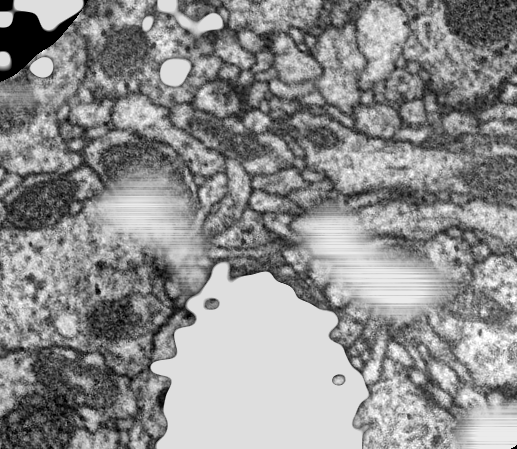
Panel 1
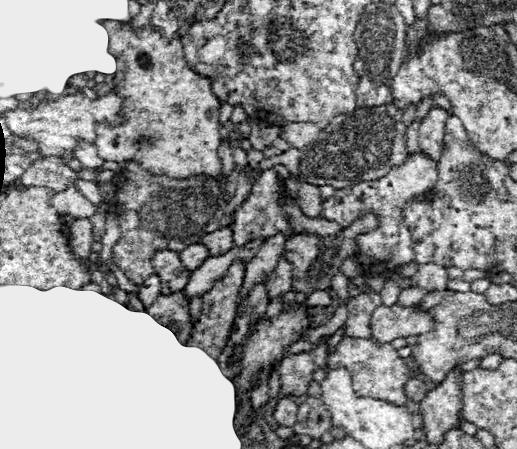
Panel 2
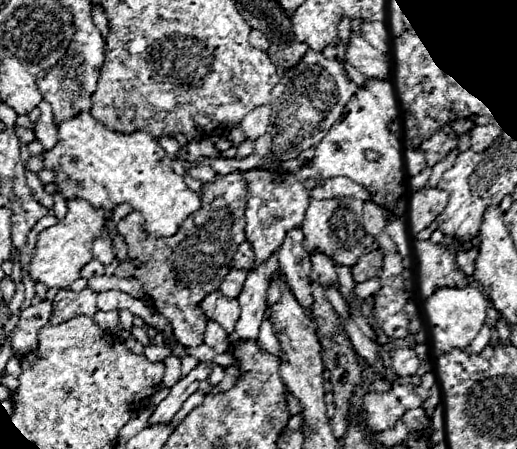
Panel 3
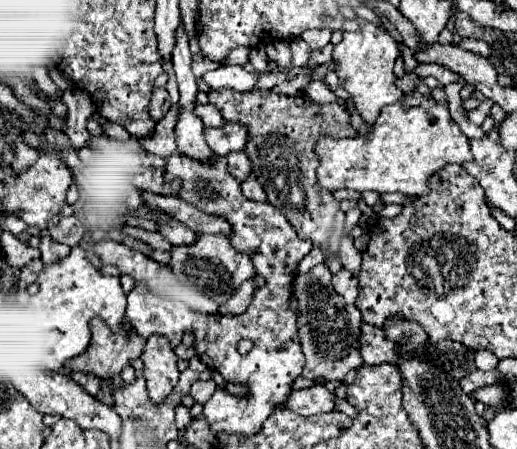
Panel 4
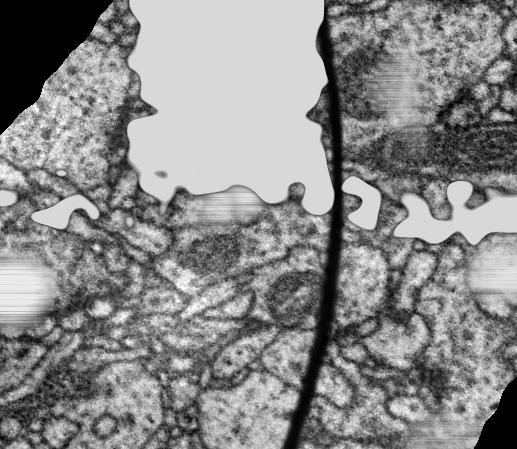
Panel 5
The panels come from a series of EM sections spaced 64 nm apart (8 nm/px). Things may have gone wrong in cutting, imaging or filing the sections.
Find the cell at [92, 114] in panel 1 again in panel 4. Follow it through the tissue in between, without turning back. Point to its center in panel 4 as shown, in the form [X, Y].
[315, 401]

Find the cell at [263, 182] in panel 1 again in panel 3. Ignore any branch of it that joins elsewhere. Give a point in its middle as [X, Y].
[323, 272]

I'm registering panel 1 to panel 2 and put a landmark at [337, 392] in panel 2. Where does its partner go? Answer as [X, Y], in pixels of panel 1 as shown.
[373, 79]

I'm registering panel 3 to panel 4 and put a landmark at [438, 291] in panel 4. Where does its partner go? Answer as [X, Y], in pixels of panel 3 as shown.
[206, 43]

